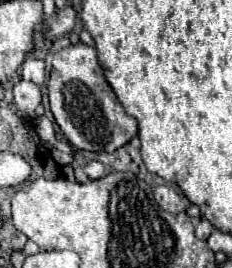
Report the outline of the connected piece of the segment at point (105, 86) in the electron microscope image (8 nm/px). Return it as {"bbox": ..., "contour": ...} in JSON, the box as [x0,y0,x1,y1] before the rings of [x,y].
{"bbox":[48,44,138,152],"contour":[[[76,44],[54,54],[48,80],[48,96],[50,110],[60,130],[78,150],[114,152],[138,134],[138,122],[136,118],[128,116],[122,104],[116,100],[114,90],[102,74],[102,66],[98,64],[98,52],[94,46]]]}

